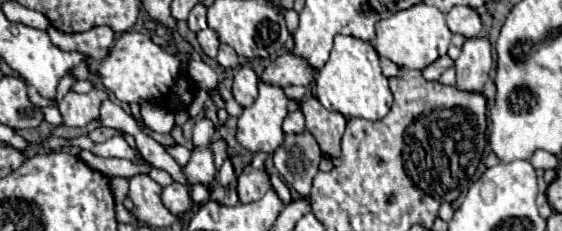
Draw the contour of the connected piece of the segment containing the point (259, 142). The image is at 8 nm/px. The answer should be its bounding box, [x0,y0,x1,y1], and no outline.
[237,81,287,153]

